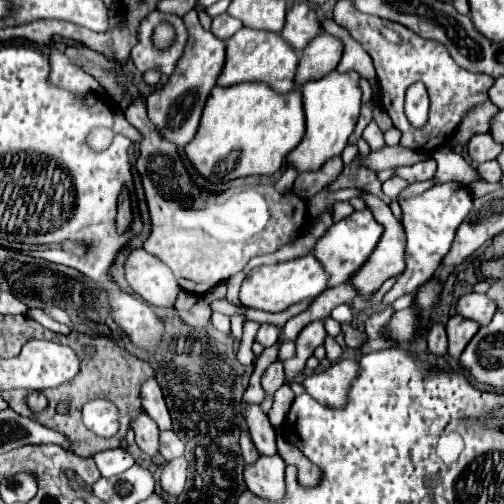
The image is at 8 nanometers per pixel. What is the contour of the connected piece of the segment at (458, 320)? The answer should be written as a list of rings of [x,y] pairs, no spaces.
[[[451,316],[449,322],[447,322],[447,338],[449,338],[447,356],[459,358],[477,330],[479,330],[479,326],[475,322],[471,322],[463,316]]]

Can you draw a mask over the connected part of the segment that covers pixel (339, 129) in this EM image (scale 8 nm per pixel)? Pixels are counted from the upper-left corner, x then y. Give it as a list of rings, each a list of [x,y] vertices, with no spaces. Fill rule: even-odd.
[[[335,70],[319,80],[307,82],[301,88],[305,110],[305,136],[285,158],[287,164],[291,164],[297,172],[319,170],[327,160],[343,152],[361,110],[361,90],[357,82],[359,82],[357,72],[341,74]]]

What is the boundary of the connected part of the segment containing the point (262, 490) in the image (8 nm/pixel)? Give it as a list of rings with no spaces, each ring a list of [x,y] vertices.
[[[279,454],[259,456],[255,464],[247,464],[243,470],[247,488],[263,498],[279,500],[285,494],[285,462]]]

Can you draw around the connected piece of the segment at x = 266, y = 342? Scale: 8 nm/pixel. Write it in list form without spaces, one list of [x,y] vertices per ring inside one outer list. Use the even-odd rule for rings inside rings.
[[[267,322],[261,324],[261,328],[257,332],[257,342],[261,342],[265,348],[269,348],[277,342],[277,338],[279,338],[279,326],[267,324]]]

